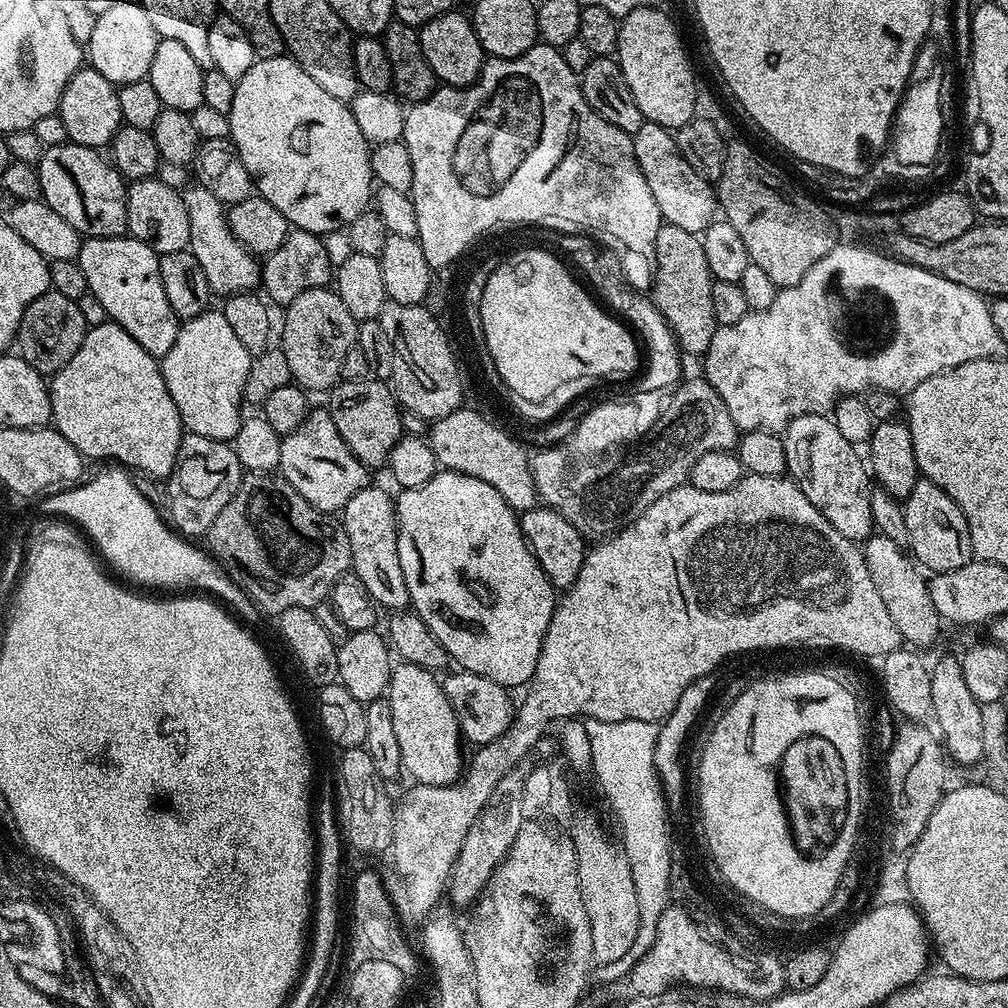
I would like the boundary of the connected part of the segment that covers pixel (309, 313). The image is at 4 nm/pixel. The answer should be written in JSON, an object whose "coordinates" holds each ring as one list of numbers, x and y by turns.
{"coordinates":[[331,287,315,288,306,290,306,294,298,294,298,298,287,304,283,312,284,325,281,328,279,325,278,328,278,344,284,349,293,381,312,394,322,391,323,388,331,389,340,380,342,358,346,358,346,350,356,347,358,322,352,317,350,310,342,306,342,298]]}

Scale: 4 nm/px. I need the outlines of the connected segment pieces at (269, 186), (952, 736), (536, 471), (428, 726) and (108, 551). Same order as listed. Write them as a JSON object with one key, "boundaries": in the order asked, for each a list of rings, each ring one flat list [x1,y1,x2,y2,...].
{"boundaries":[[[285,54,265,60,258,58,254,66,250,66,249,72,242,74,242,78,236,81,234,106,230,106,228,121,230,122,230,139,235,144,242,162,246,162,246,170,250,170,255,191,264,196,266,202,270,202,270,206,282,210,282,214,292,228,301,228,317,234,333,232,339,228,347,229,348,224,354,222,354,218,358,218,358,214,362,214,369,207,374,196,372,154,368,140,362,138,362,130,358,130,358,122,354,122,351,107,345,101,326,94,326,90,322,90,322,86,318,86,318,82,314,82,314,78,310,78,310,74,306,74,306,70,302,70,302,66,298,66,298,62,291,56]],[[944,656,937,664,931,665,930,698,935,712,934,724,943,743,945,753,960,764,979,765,984,757,986,730,982,726,981,704,970,694,966,686,960,660,955,656]],[[686,380,671,393,668,416,664,415,660,424,652,428,652,436,648,436,640,448,632,448,632,452,616,452,616,456,608,456,604,464,584,468,584,472,564,472,564,456,560,456,560,452,553,452,550,446,533,451,530,470,537,497,562,514,581,536,607,538,634,523,637,516,662,498,662,494,685,483,690,466,694,466,702,454,710,450,735,449,738,429,734,418,730,418,730,410,726,410,726,402,718,398,708,380]],[[403,662,392,669,392,682,388,686,386,699,390,702,390,710,394,714,394,734,398,738,398,746,402,750,403,771,408,772,418,784,430,786,446,786,456,784,466,768,466,756,460,753,462,737,460,723,444,693,444,685,433,673,422,666,414,666]],[[104,472,101,476,94,477,93,480,85,479,75,486,53,491,45,495,43,501,52,513,59,510,65,512,70,518,80,520,87,539,91,543,93,540,100,547,101,554,108,559,107,567,117,568,126,579,133,580,136,584,145,584,148,588,197,588,200,591,197,593,211,594,213,597,221,596,221,598,216,598,223,601,225,605,226,603,233,604,240,612,248,612,254,608,248,593,228,577,227,572,217,565,211,555,203,547,195,548,192,545,195,543,191,539,173,530,169,521,162,515,161,509,155,508,153,504,146,502,146,498,142,498,142,494,138,494,131,475,120,472]]]}

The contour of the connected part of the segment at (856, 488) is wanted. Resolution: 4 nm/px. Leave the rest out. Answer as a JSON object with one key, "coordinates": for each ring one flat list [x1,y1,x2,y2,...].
{"coordinates":[[825,413,799,415,798,418,794,418,788,423,782,434,782,439,786,450,789,477,795,481,806,498,818,507,819,513,834,526,838,534,842,534,844,538,855,544,863,543,873,535,874,527,871,518,873,491,869,469,863,457,860,458,859,449,842,437,831,417]]}

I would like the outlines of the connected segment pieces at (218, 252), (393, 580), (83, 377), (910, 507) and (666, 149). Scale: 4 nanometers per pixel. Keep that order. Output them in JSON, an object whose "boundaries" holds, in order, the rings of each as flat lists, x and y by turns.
{"boundaries":[[[192,182,182,195,186,202,186,214,190,214,190,242,188,248,198,258,198,266,202,266,202,274,206,274,206,282,213,293,220,298,227,298,235,292,251,292,260,284,260,264,247,248,234,238,228,225,226,206,210,194,201,184]],[[369,486,358,490,342,510,342,523,346,538,350,538,352,555,351,571,362,578,362,586,370,590,372,601,381,609,404,610,410,601,406,590,406,578,402,578,402,562,398,562,398,538,396,537,396,505,393,497,380,488]],[[111,322,91,325,86,338,82,338,82,346,78,346,78,354,74,354,74,358,70,358,70,362,66,362,66,366,62,366,62,370,51,377,50,391,52,394,51,423,56,431,62,434,62,438,66,438,66,442,70,442,70,446,74,446,80,451,81,456,89,461,117,460,118,463,125,464,125,466,120,465,125,469,145,472,151,476,167,478,172,475,182,439,182,425,178,406,174,406,174,398,170,398,170,390,166,390,166,382,162,378,159,359,150,355,146,350,142,350,142,346,138,346,138,342,134,342,134,338,130,338,130,334,126,334,126,330,122,330,122,326]],[[923,478,917,479,914,490,910,490,910,494,903,497,902,505,907,533,910,536,911,555,925,569,928,567,929,573,954,571,974,559,970,526,966,526,962,510,956,505,954,498,950,498,950,494,942,490,942,486,934,486,934,482]],[[646,122,632,136,632,145,638,166,646,178,646,186,650,186,654,202,658,202,661,221,682,230,704,233,718,216,716,190,709,180,694,170,694,166,690,166,690,162,686,162,686,158,682,158,675,135,669,129]]]}

